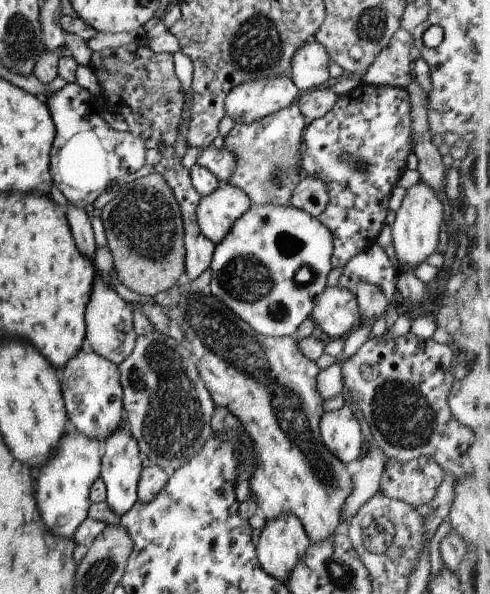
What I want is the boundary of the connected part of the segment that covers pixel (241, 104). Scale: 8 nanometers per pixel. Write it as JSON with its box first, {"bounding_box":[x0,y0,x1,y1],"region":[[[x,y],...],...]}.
{"bounding_box":[225,75,299,124],"region":[[[291,75],[261,77],[237,85],[225,97],[226,114],[236,124],[255,123],[289,107],[299,95]]]}

